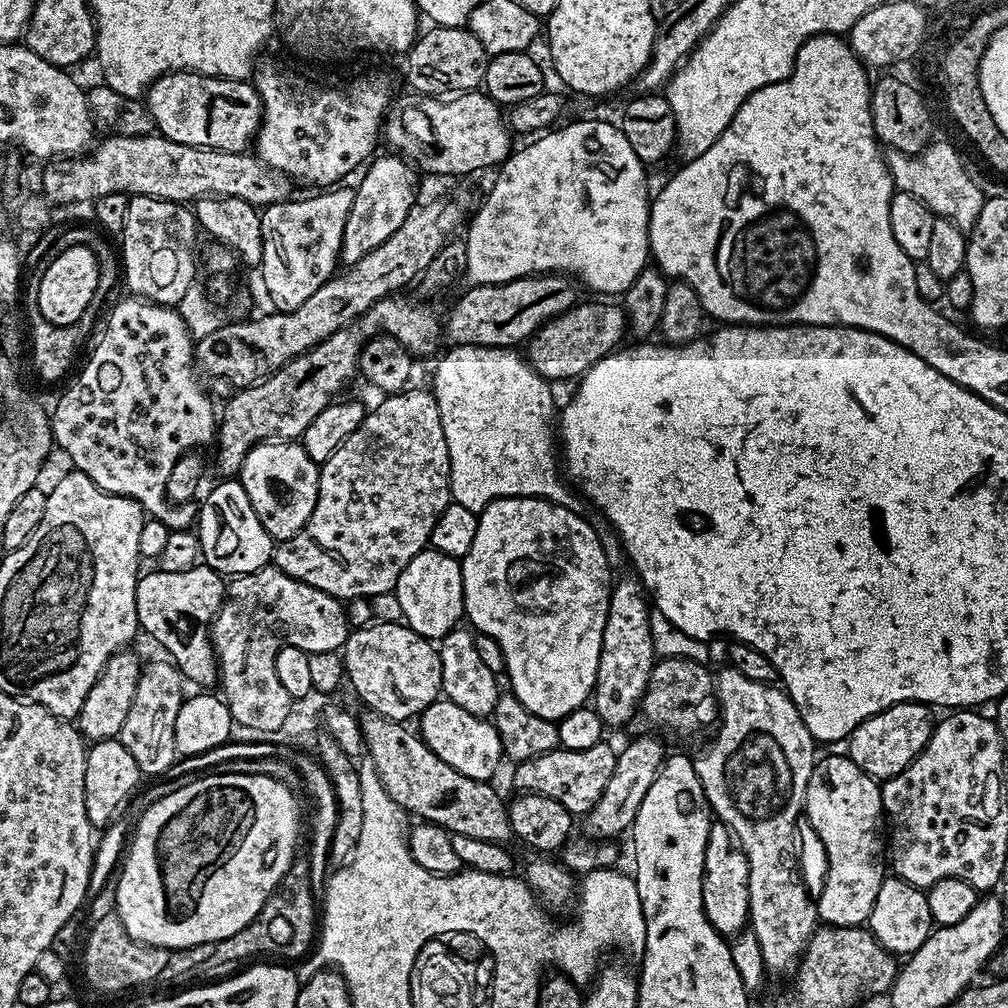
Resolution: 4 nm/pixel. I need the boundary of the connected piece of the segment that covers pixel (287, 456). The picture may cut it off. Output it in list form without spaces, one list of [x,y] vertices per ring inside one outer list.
[[[265,442],[255,444],[246,454],[238,479],[246,490],[246,498],[250,498],[250,506],[254,506],[254,514],[258,514],[258,522],[262,522],[273,541],[279,542],[306,526],[318,498],[320,465],[306,454],[303,443]]]

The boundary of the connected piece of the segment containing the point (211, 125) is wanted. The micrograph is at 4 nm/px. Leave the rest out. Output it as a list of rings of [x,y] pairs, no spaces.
[[[167,72],[165,76],[159,76],[153,84],[148,85],[146,103],[148,105],[148,113],[152,115],[152,123],[155,131],[159,135],[179,144],[185,144],[186,146],[194,146],[195,148],[220,148],[223,152],[245,151],[255,141],[256,134],[260,131],[260,122],[264,118],[264,107],[260,104],[260,96],[256,92],[255,83],[248,80],[228,80],[225,76],[204,76],[201,72]]]

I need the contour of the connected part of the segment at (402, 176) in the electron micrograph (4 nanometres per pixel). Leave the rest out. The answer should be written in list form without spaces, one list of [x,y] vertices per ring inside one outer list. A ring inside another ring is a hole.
[[[399,154],[387,155],[377,155],[367,165],[368,173],[361,178],[360,189],[358,187],[355,189],[352,210],[346,220],[346,230],[340,247],[341,265],[349,266],[358,263],[375,247],[386,242],[402,226],[411,208],[418,203],[418,197],[416,197],[417,169]]]

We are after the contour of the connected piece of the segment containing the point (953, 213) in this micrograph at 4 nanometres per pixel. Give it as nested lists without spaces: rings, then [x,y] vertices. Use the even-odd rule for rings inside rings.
[[[939,140],[928,144],[924,151],[915,154],[889,151],[886,156],[889,174],[899,191],[909,192],[914,198],[921,200],[932,211],[933,216],[944,216],[947,220],[953,220],[968,234],[982,214],[986,192],[980,189],[979,182],[968,173],[959,150],[954,145]]]

